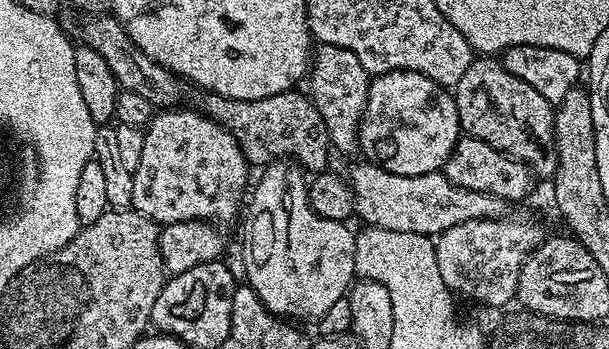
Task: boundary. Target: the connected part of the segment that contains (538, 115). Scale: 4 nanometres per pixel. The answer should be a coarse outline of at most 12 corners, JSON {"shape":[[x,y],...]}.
{"shape":[[484,55],[454,87],[467,136],[555,178],[554,106]]}

